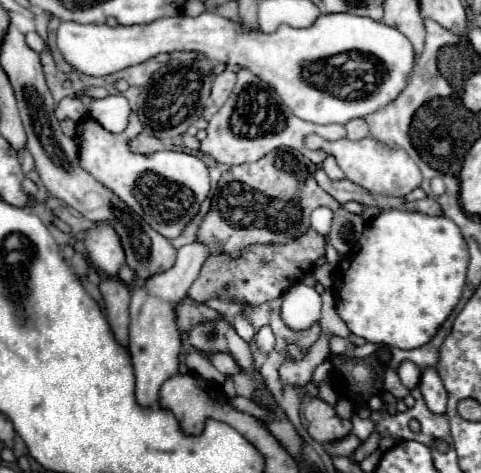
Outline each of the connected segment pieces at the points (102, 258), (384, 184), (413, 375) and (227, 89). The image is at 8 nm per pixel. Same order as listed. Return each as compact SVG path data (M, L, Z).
M99 223L87 231L87 237L83 243L87 247L89 261L101 273L105 273L109 277L117 277L119 267L125 263L125 253L123 253L123 247L121 247L115 231L109 225Z
M365 137L361 141L351 141L351 139L329 141L325 151L335 155L339 167L343 169L343 173L349 181L367 189L373 195L405 197L413 189L421 187L421 171L419 171L417 163L403 149L393 149L373 137Z
M403 361L397 369L397 375L407 389L413 389L413 387L417 387L417 383L421 379L421 369L413 361Z
M225 69L221 75L215 77L213 87L211 87L211 99L215 101L217 107L221 107L227 101L233 85L235 85L235 71L231 71L231 69Z

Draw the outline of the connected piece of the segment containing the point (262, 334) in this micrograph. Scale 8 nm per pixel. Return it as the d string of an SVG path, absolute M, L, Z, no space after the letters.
M271 327L259 329L259 333L255 335L255 343L261 353L271 353L275 349L275 335L273 335Z

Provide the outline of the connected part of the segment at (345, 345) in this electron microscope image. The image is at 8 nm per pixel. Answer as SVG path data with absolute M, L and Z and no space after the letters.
M331 337L331 339L329 339L329 347L331 347L331 353L335 353L335 355L343 355L343 353L347 353L353 345L351 345L349 341L341 339L341 337Z

